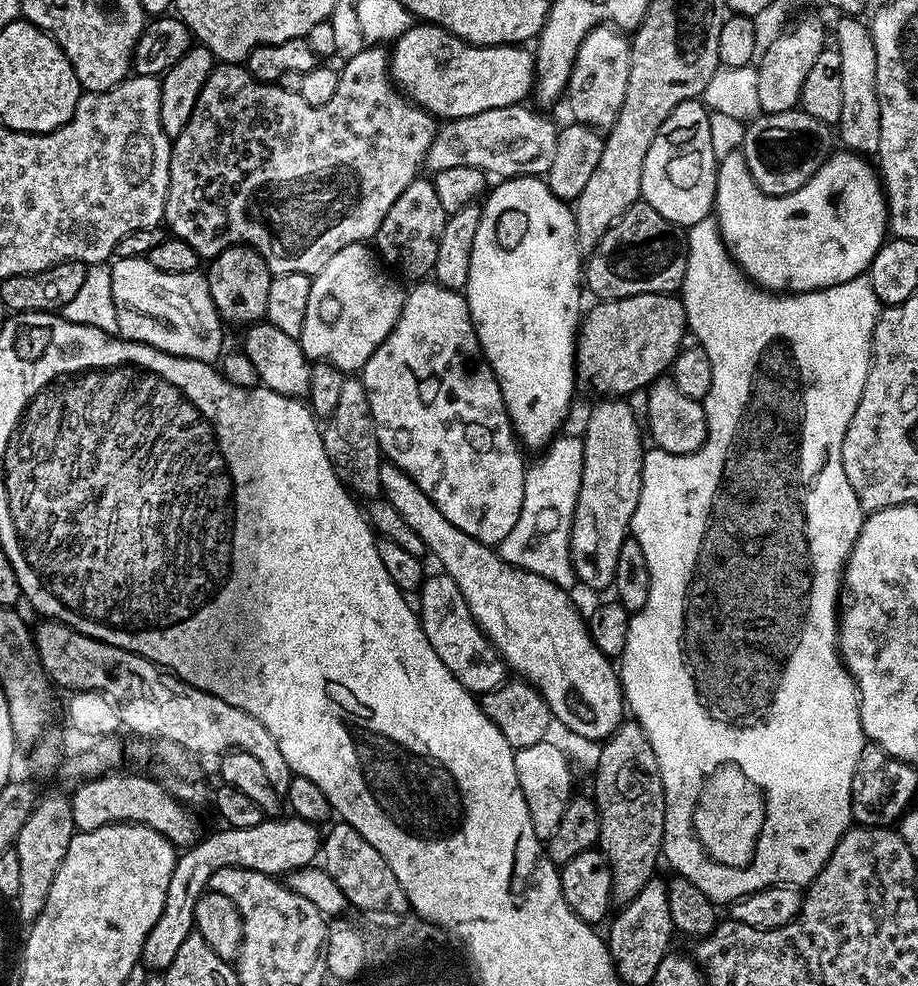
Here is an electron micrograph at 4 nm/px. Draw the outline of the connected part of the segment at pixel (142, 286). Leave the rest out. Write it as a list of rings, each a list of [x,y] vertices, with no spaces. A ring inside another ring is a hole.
[[[143,255],[113,259],[110,267],[119,335],[126,340],[154,346],[166,354],[207,364],[221,359],[225,325],[203,271],[162,274],[162,270],[154,270]]]

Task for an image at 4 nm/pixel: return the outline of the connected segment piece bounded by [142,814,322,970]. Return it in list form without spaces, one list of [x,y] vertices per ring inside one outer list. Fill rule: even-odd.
[[[288,814],[283,818],[266,818],[258,826],[245,828],[221,827],[221,832],[212,832],[208,837],[197,839],[191,848],[183,849],[176,857],[176,865],[166,890],[166,906],[154,922],[154,930],[146,934],[143,967],[167,970],[174,962],[174,954],[182,947],[182,942],[194,930],[194,906],[200,895],[208,888],[208,880],[219,868],[249,868],[267,876],[283,877],[289,872],[309,867],[312,860],[321,855],[322,832],[317,825],[300,820]]]

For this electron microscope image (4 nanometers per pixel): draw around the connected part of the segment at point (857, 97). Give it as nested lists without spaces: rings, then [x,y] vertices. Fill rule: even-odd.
[[[840,18],[836,24],[834,47],[842,58],[842,114],[838,125],[838,140],[844,143],[841,145],[849,152],[876,154],[879,153],[882,138],[876,89],[876,55],[869,25],[862,21],[860,18]]]

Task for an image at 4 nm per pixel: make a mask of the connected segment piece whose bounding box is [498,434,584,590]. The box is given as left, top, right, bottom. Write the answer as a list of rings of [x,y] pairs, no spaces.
[[[557,434],[553,436],[551,442],[539,453],[540,456],[536,461],[527,465],[524,473],[524,493],[522,494],[522,510],[518,514],[518,522],[514,522],[514,530],[510,530],[510,534],[506,534],[506,538],[499,544],[498,551],[502,559],[506,562],[510,562],[514,566],[518,566],[522,570],[527,572],[533,572],[534,574],[540,574],[542,578],[546,578],[550,582],[554,582],[560,588],[565,590],[571,589],[571,584],[577,583],[576,571],[572,565],[572,555],[570,554],[570,530],[572,529],[572,523],[574,522],[574,506],[578,502],[578,490],[582,486],[582,462],[584,461],[584,442],[579,435],[576,436],[564,436],[565,434]]]

